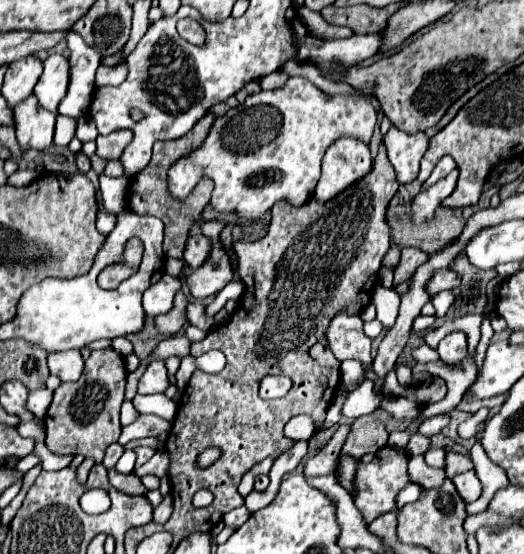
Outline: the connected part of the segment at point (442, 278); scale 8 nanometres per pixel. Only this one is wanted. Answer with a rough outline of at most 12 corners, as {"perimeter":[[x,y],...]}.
{"perimeter":[[444,268],[428,282],[428,292],[434,296],[440,290],[460,286],[460,274]]}

